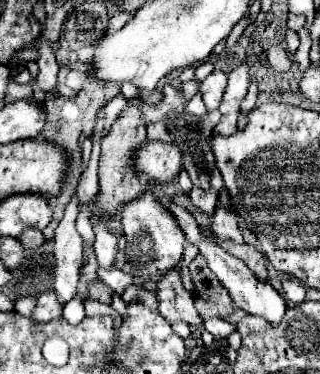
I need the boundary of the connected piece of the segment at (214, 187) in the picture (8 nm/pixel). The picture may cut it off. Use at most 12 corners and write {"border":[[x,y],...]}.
{"border":[[212,166],[208,190],[192,188],[192,202],[208,216],[214,214],[224,188],[218,166]]}

